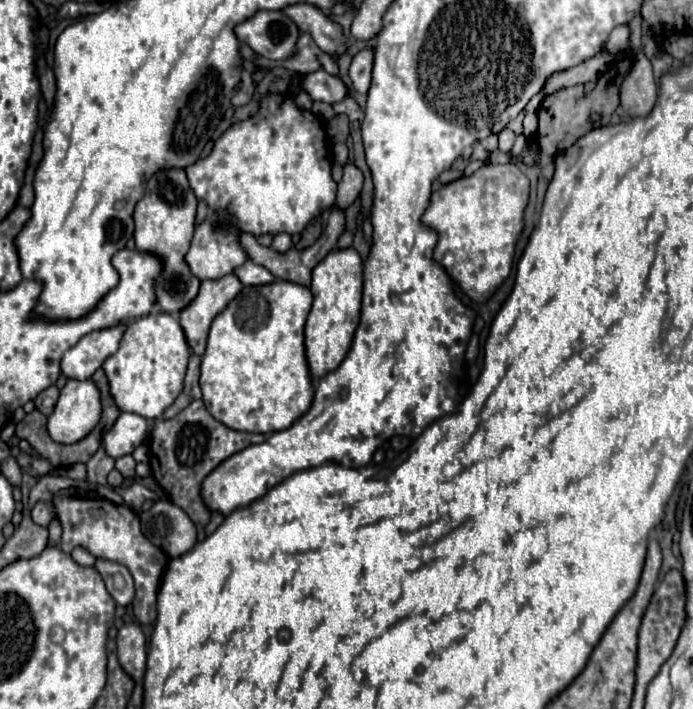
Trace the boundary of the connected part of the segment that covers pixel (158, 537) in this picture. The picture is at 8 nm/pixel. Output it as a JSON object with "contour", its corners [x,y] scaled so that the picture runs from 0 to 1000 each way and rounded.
{"contour":[[[227,705],[212,722],[201,725],[201,733],[206,756],[253,787],[281,770],[281,739],[244,705]]]}

